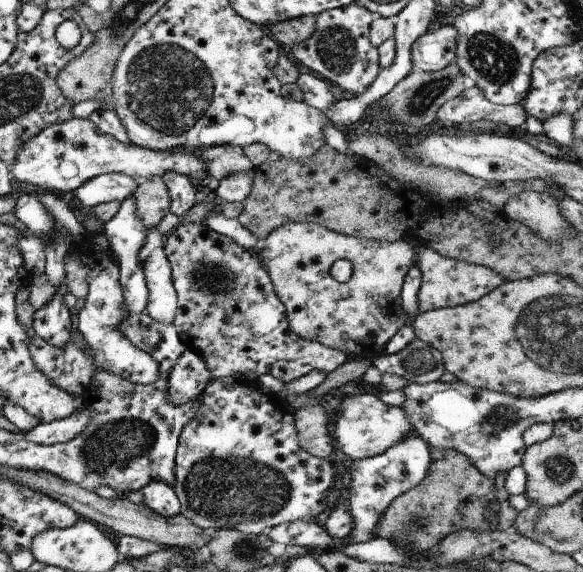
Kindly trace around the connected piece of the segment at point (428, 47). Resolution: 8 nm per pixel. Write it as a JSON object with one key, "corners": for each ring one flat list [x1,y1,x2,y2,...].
{"corners":[[450,17,441,27,423,33,411,47,413,69,435,72,455,61,458,30]]}

